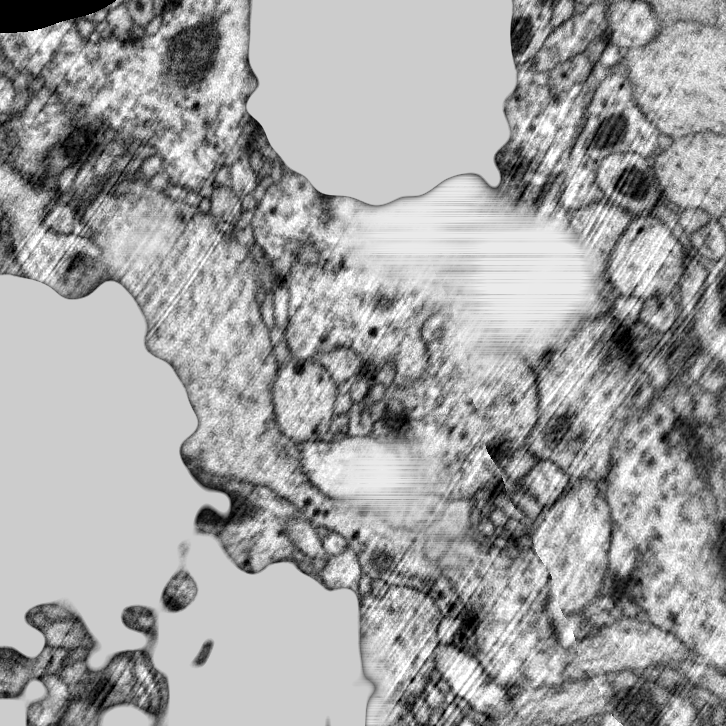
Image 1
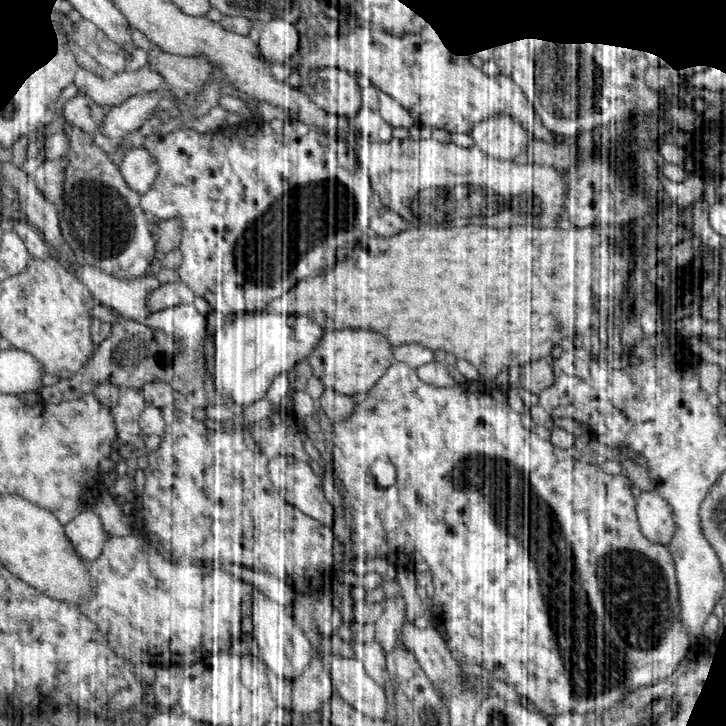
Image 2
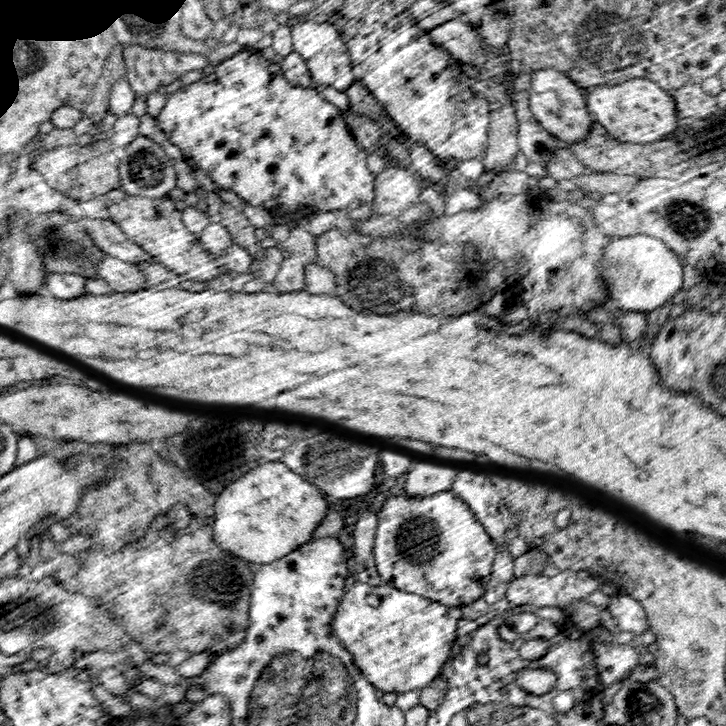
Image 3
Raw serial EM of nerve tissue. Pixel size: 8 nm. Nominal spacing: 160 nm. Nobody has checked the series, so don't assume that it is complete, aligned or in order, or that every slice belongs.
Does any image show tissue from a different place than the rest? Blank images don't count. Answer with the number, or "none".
3

